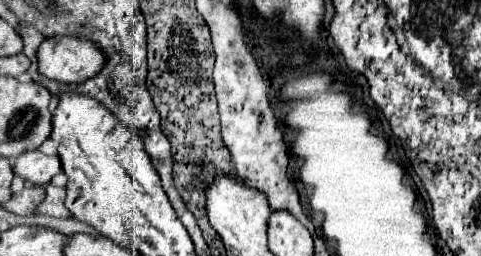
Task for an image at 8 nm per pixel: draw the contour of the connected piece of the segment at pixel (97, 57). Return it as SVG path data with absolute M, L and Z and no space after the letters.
M73 36L47 38L39 50L39 72L63 84L81 84L105 66L105 54L91 40Z

